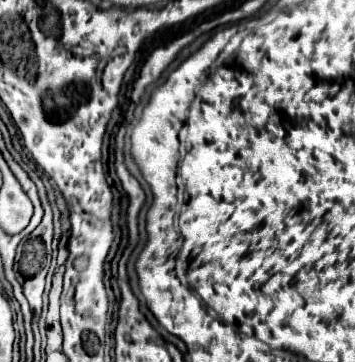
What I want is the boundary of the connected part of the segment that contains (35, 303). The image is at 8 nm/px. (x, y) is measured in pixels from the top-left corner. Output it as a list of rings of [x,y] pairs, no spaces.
[[[41,271],[35,277],[23,277],[19,273],[19,281],[23,285],[23,293],[25,293],[25,297],[27,297],[31,309],[35,313],[35,319],[37,319],[39,313],[41,313],[41,297],[43,297],[43,287],[45,287],[45,271]]]

